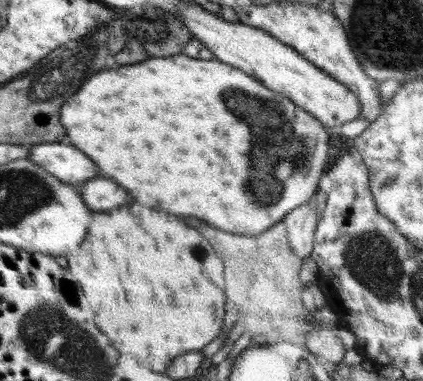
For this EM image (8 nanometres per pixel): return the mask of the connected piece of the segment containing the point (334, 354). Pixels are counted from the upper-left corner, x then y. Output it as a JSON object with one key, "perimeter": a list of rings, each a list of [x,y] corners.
{"perimeter":[[[310,329],[305,335],[306,348],[327,361],[327,365],[341,364],[346,353],[336,330]]]}

